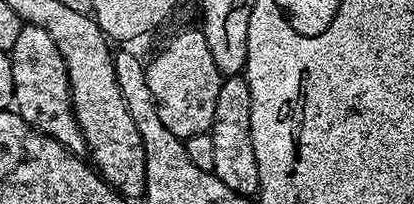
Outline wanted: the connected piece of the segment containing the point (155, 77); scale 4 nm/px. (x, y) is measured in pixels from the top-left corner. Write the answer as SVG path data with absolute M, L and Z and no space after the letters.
M202 28L177 34L151 62L146 62L145 68L157 115L173 135L186 139L210 130L224 76L217 71L217 63L213 63L213 54L209 51L209 43L205 43Z

